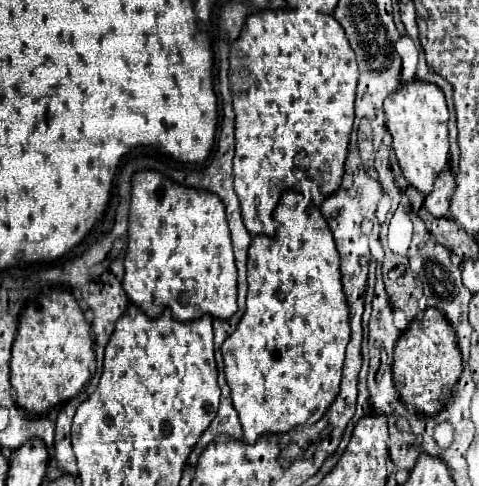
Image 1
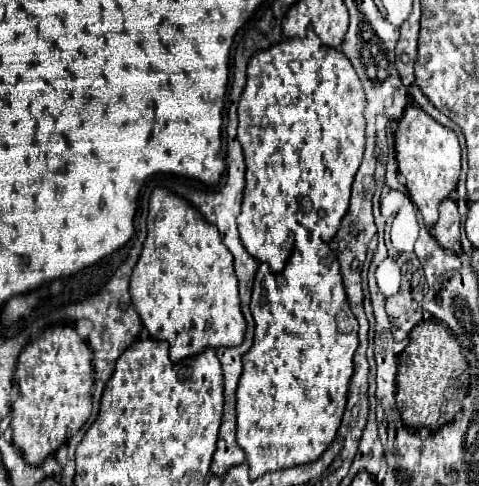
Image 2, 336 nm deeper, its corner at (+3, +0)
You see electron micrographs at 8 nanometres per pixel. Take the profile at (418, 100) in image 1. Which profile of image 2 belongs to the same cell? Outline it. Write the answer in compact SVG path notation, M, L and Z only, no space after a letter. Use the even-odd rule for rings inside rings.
M409 104L397 122L395 130L395 154L399 172L405 176L409 198L417 204L425 224L431 228L439 216L439 202L447 198L461 174L461 148L457 134L443 124L437 124L423 108Z

